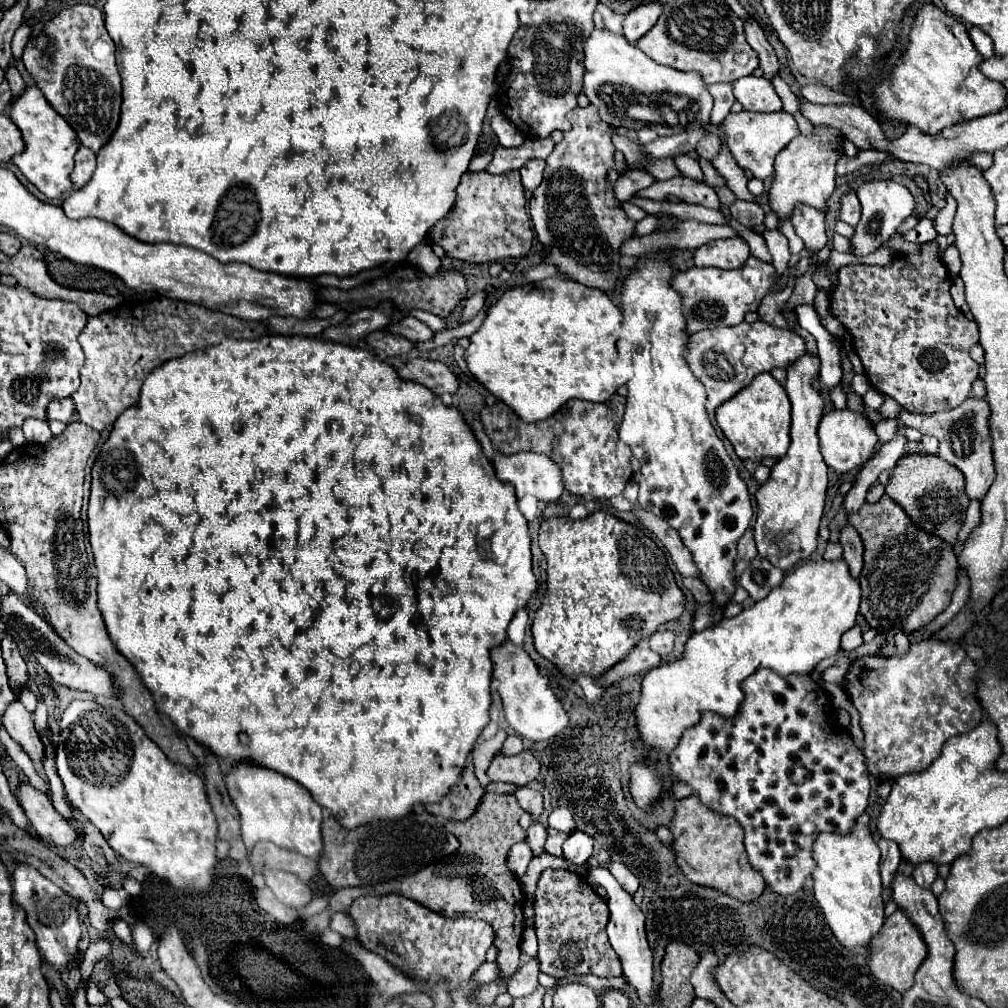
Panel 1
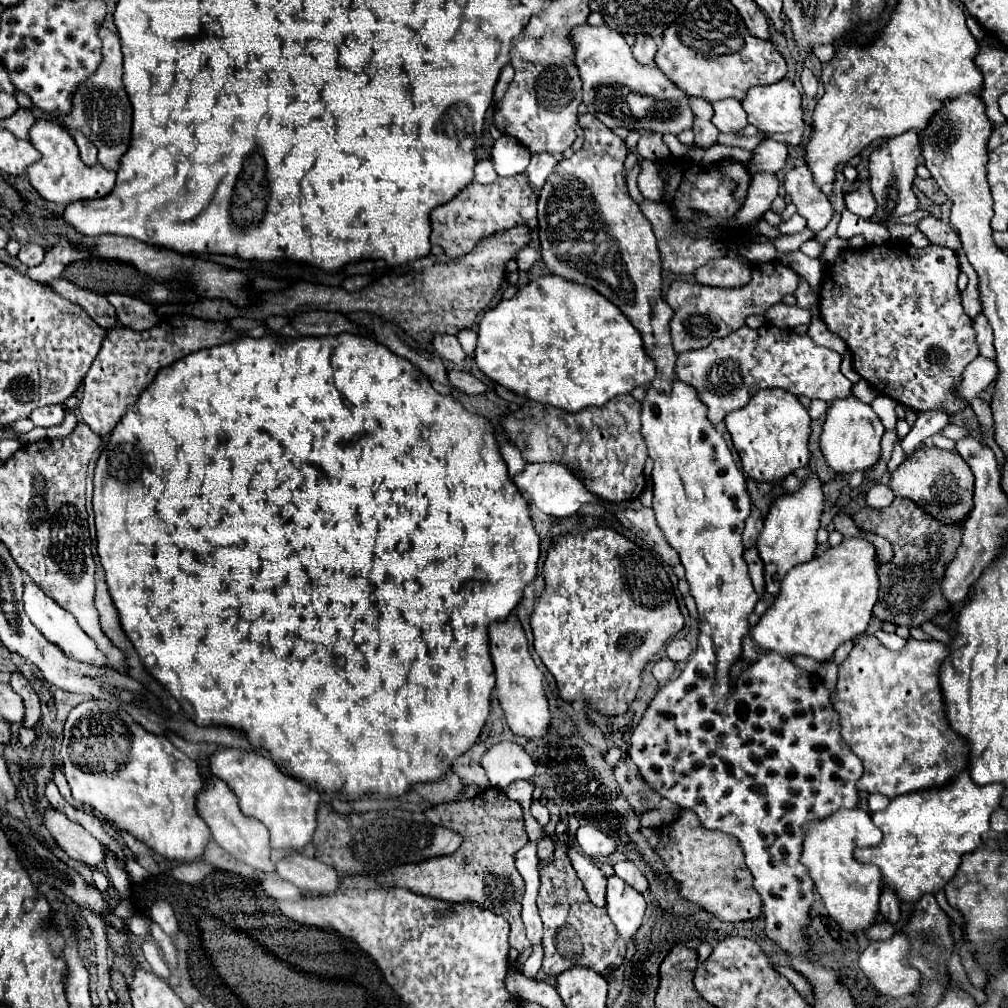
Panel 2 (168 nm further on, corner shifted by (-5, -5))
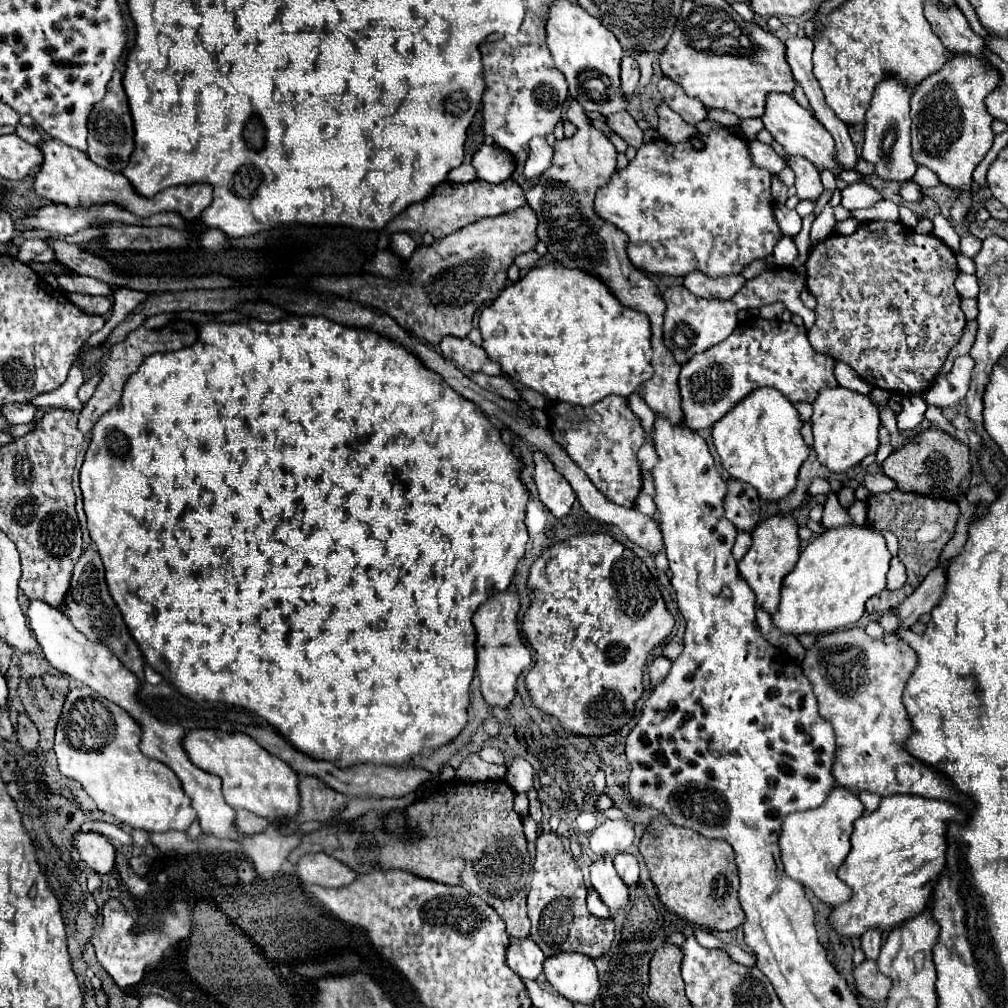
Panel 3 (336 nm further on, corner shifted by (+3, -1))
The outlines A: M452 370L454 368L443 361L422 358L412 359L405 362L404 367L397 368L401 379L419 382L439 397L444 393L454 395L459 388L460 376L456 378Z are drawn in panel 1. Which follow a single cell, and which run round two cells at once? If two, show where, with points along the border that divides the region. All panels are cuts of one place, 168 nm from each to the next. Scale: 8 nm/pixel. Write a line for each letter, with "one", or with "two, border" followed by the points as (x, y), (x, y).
A: one

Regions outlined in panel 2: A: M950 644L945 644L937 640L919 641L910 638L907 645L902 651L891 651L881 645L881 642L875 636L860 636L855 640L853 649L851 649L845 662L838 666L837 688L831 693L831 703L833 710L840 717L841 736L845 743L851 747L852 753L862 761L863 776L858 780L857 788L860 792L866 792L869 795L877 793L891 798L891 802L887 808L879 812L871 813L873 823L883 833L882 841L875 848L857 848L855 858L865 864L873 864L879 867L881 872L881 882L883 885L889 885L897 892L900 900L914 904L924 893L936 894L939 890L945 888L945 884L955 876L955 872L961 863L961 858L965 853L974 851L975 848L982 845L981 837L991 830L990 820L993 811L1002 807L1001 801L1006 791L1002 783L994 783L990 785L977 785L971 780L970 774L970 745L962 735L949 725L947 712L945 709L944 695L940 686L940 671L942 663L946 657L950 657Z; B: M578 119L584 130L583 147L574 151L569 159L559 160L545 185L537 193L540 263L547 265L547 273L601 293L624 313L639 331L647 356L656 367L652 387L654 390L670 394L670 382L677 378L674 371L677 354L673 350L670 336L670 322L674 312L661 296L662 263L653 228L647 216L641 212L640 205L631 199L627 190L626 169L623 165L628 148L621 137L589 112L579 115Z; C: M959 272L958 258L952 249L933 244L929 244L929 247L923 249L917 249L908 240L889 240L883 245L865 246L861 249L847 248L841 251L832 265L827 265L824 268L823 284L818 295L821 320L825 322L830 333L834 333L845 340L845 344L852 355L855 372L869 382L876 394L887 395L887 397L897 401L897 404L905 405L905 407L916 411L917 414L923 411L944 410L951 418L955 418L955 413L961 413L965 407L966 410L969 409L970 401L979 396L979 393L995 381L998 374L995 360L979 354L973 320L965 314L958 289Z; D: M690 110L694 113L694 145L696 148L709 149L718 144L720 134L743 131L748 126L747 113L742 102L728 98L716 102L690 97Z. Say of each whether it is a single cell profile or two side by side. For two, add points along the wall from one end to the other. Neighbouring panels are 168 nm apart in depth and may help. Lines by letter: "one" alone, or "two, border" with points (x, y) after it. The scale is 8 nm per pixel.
A: two, border (968, 763), (946, 783), (904, 792), (891, 798)
B: one
C: two, border (979, 355), (963, 369), (961, 381), (956, 389), (957, 393), (968, 403)
D: two, border (712, 104), (711, 121), (720, 133)

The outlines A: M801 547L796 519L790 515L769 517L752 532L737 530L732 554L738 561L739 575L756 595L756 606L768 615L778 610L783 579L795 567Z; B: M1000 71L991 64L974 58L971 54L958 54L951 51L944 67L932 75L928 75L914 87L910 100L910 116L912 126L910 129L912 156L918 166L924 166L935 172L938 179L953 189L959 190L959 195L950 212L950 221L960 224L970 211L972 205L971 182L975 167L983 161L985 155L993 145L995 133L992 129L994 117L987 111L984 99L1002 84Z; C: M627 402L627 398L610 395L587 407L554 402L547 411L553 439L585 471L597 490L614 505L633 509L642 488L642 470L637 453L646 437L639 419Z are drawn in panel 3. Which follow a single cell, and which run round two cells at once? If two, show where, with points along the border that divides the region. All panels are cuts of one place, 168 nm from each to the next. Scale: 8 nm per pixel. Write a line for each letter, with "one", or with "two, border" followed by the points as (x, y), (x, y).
A: two, border (751, 532), (750, 547), (738, 562)
B: one
C: one

